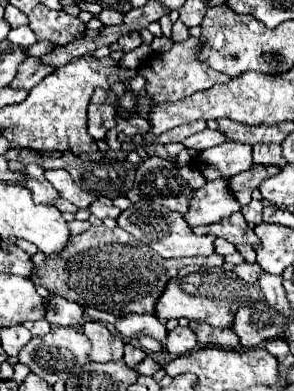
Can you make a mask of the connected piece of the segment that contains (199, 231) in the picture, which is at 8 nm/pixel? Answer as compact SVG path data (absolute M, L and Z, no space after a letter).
M233 213L229 217L225 217L223 221L219 223L213 223L213 225L203 225L203 227L195 227L193 229L195 235L215 235L215 237L221 237L221 239L227 239L231 241L233 245L237 243L249 243L249 245L255 245L257 243L257 235L253 233L253 229L249 229L245 217L241 213Z

